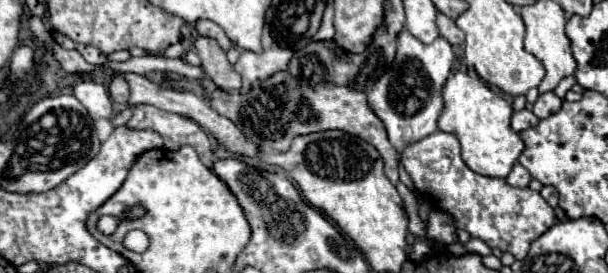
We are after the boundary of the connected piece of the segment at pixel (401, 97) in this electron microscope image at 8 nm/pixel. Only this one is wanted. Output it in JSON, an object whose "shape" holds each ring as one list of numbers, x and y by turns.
{"shape":[[403,29,399,33,397,57,391,69,379,77,379,81,373,85,373,91,369,93,369,105,385,123,389,141,399,153,405,145,437,131,437,119,443,111,441,91,451,73,451,63,453,49,443,37,437,37,431,45,423,45,409,31]]}

